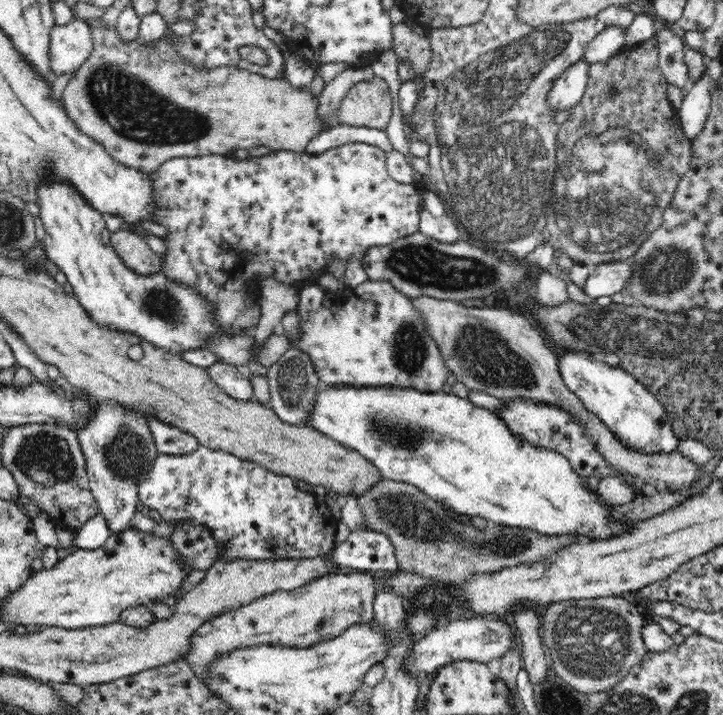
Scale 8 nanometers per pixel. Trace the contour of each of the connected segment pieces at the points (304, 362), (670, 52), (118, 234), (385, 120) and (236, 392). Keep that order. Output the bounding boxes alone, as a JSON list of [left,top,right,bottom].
[[266,348,320,427],[656,28,694,93],[111,227,161,275],[337,76,392,130],[206,363,254,400]]

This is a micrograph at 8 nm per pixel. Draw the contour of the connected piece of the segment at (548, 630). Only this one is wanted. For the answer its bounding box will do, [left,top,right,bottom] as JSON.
[540,597,649,696]

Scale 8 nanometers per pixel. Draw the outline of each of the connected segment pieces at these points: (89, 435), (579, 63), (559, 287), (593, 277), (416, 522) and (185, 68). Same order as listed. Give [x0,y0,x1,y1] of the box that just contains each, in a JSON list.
[[74,401,160,533],[545,59,590,114],[534,270,570,307],[583,258,634,302],[360,478,583,584],[62,19,332,173]]

